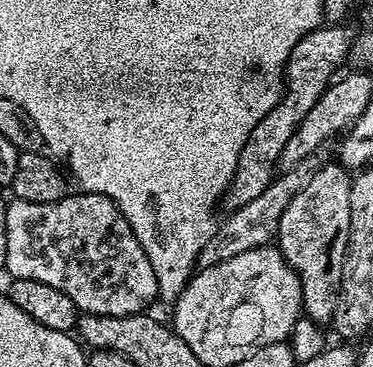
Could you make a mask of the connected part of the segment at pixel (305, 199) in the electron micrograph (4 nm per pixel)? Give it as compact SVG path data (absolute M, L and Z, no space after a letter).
M328 161L294 193L282 221L278 221L275 242L284 260L294 269L302 285L303 314L321 325L331 324L338 305L344 258L350 233L350 189L353 176L339 162Z

